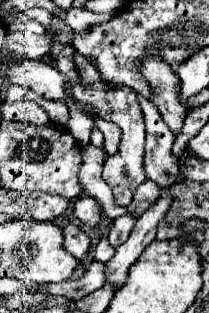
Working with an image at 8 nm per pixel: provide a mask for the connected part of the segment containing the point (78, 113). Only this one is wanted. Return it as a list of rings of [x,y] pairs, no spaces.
[[[68,104],[70,110],[70,118],[68,118],[68,130],[72,132],[72,136],[78,140],[78,144],[88,146],[90,144],[90,132],[94,128],[94,118],[90,118],[82,108],[78,108],[76,104]]]

